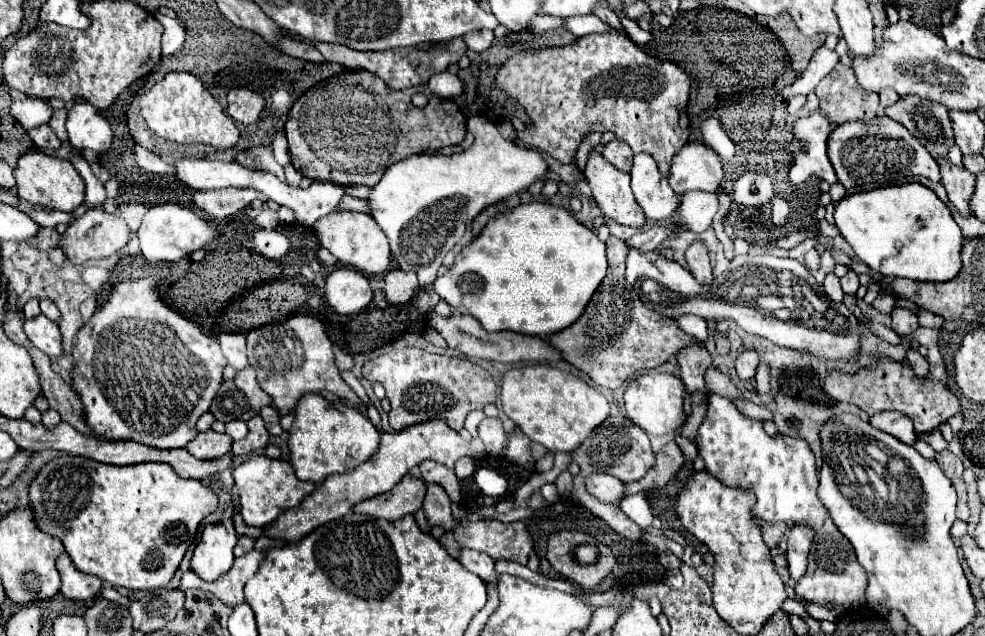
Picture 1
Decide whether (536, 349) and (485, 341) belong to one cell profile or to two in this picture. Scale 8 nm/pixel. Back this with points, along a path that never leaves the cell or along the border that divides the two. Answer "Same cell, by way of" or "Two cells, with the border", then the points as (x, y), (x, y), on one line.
Same cell, by way of (511, 336)

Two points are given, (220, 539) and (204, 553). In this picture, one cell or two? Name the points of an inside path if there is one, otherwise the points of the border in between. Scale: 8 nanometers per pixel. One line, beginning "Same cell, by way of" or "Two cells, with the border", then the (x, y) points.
Same cell, by way of (212, 551)

